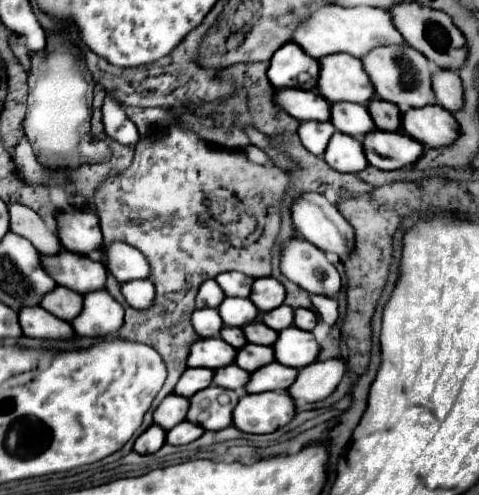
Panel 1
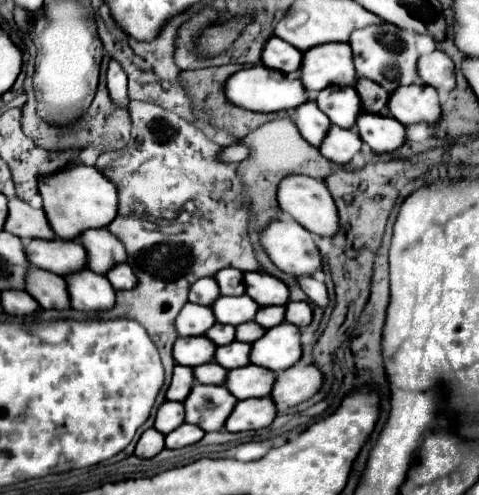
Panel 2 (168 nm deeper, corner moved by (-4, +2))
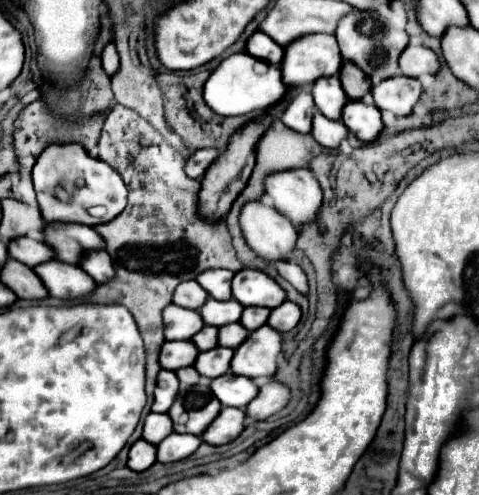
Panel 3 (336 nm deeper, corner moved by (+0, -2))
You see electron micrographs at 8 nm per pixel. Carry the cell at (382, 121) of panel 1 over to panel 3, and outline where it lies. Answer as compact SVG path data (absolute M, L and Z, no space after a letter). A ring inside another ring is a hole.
M345 63L341 67L341 73L339 73L339 79L341 79L341 85L347 93L347 97L351 101L359 101L363 99L363 95L367 95L373 87L371 79L353 63Z

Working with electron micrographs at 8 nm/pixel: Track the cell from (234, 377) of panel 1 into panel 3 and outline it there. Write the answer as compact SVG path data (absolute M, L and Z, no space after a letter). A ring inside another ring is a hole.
M183 367L183 369L177 369L175 373L177 373L177 377L179 377L179 381L183 385L197 385L201 381L201 377L199 377L195 367Z

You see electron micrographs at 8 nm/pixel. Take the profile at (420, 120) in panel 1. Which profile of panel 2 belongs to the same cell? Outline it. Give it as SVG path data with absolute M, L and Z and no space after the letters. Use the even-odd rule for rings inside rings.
M407 85L397 87L387 101L389 115L393 115L399 123L437 123L441 117L441 107L437 99L437 91L431 85Z

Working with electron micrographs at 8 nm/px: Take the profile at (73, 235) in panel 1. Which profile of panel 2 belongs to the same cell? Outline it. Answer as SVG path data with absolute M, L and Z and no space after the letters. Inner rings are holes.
M71 165L39 177L39 193L43 197L43 209L49 213L49 225L61 239L77 239L87 229L107 227L117 215L117 187L97 167Z

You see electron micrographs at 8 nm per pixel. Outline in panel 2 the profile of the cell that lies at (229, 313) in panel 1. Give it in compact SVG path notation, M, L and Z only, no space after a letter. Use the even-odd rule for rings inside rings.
M241 295L241 297L219 297L213 305L211 305L215 319L219 323L227 323L227 325L241 325L247 323L255 317L259 305L255 301L251 301L251 297Z

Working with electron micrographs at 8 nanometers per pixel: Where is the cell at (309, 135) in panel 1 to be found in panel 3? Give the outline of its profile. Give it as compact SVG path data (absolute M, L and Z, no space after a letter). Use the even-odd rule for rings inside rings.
M301 89L297 91L297 95L291 97L291 101L285 107L285 113L281 117L281 121L295 129L297 133L311 133L311 121L315 115L315 105L313 105L313 97L309 89Z

